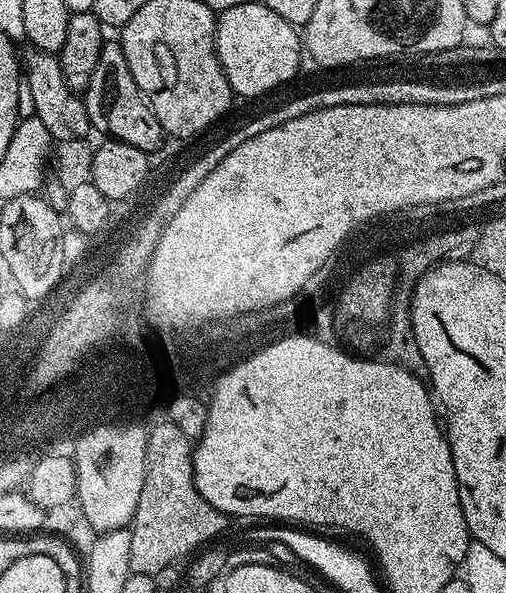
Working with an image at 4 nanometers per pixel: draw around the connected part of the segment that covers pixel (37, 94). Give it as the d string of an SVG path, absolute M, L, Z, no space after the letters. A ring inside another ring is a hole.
M28 49L22 55L22 79L26 84L26 99L32 102L31 109L34 116L44 125L50 137L57 144L66 141L78 141L88 139L92 130L92 122L86 113L86 105L83 98L77 92L66 85L66 77L62 73L62 65L59 58L51 51L38 51Z

